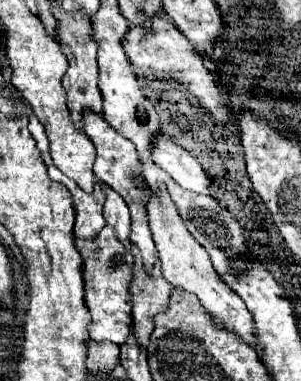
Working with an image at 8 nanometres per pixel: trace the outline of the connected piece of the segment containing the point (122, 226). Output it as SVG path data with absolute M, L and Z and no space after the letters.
M103 185L103 193L105 193L105 221L107 225L111 225L119 237L121 243L125 243L125 247L131 245L129 241L129 231L131 231L131 217L129 217L129 207L123 201L123 197L119 193L115 193L111 187Z

